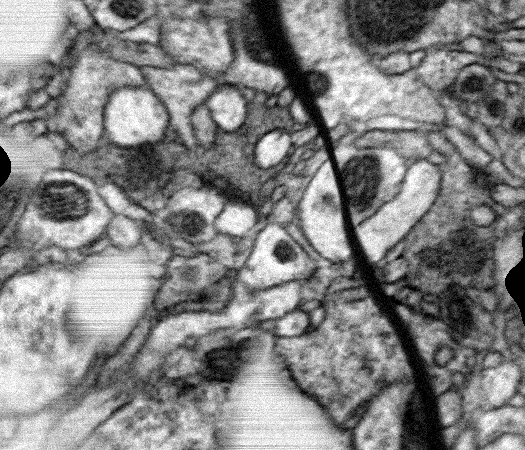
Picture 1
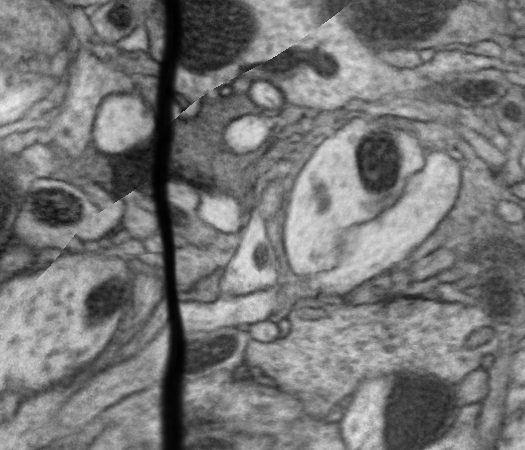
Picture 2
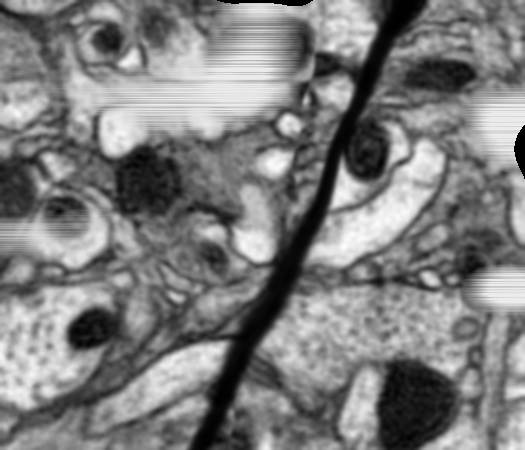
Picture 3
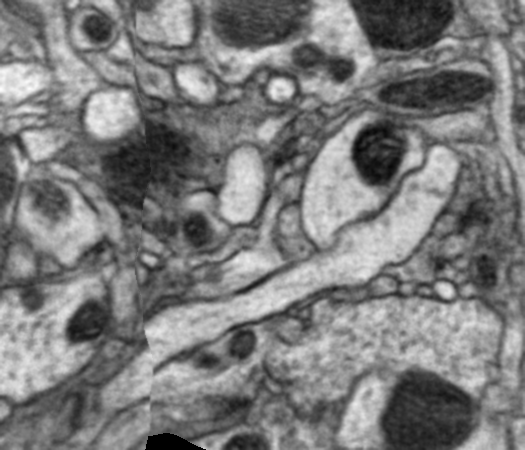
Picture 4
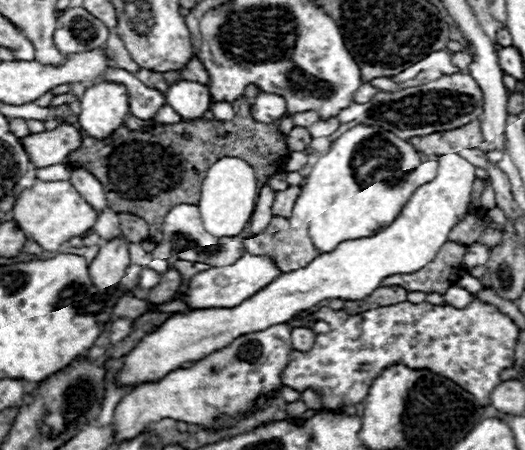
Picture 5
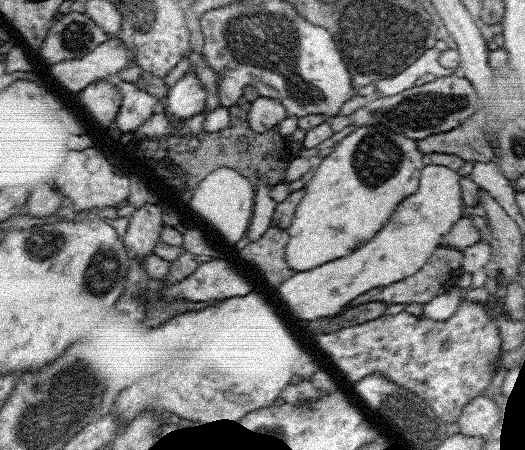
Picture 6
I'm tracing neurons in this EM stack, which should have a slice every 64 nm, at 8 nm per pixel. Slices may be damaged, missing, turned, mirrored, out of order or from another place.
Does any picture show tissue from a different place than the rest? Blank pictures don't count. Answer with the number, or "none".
none

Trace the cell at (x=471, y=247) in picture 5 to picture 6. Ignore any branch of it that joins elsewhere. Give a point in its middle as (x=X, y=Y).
(x=477, y=256)

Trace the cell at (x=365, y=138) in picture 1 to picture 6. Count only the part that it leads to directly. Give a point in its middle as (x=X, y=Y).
(x=470, y=142)

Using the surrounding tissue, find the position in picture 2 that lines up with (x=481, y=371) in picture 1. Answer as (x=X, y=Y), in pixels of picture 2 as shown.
(x=512, y=353)

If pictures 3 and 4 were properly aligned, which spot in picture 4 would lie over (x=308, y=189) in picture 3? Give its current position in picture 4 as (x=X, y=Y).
(x=288, y=184)

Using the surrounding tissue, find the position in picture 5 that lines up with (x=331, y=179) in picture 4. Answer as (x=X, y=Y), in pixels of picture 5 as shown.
(x=325, y=197)

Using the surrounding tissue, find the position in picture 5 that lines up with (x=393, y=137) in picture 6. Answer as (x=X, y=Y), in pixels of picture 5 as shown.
(x=395, y=135)

